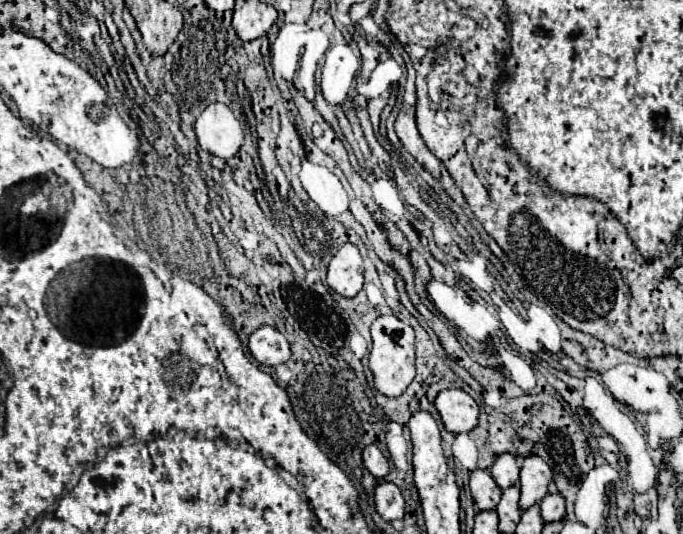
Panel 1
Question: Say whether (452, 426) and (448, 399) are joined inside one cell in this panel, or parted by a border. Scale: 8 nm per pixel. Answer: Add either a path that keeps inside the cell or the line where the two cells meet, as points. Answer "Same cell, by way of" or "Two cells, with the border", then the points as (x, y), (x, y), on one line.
Same cell, by way of (453, 412)

